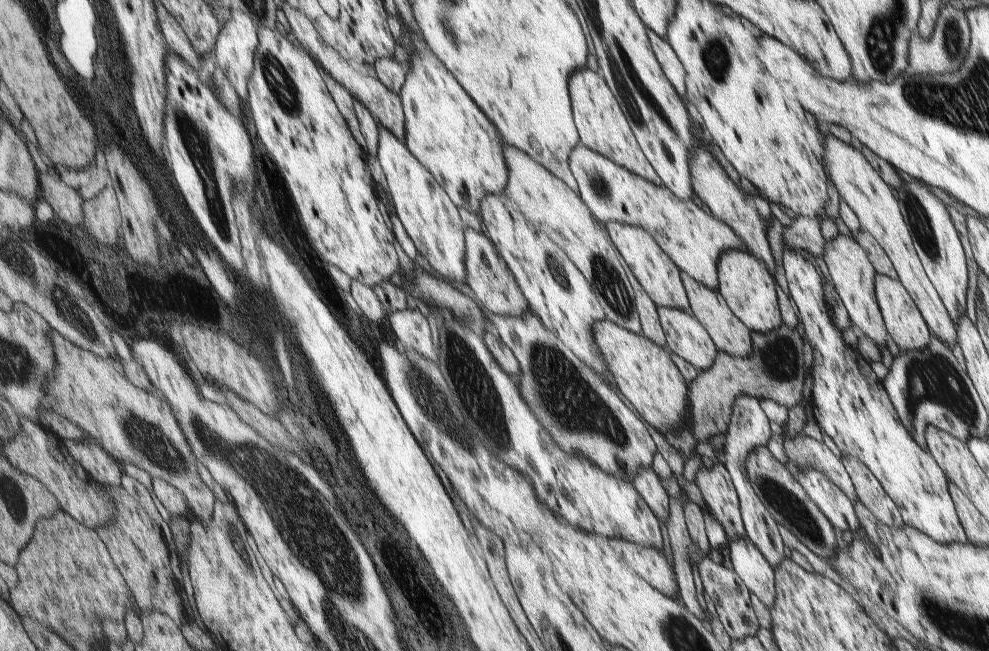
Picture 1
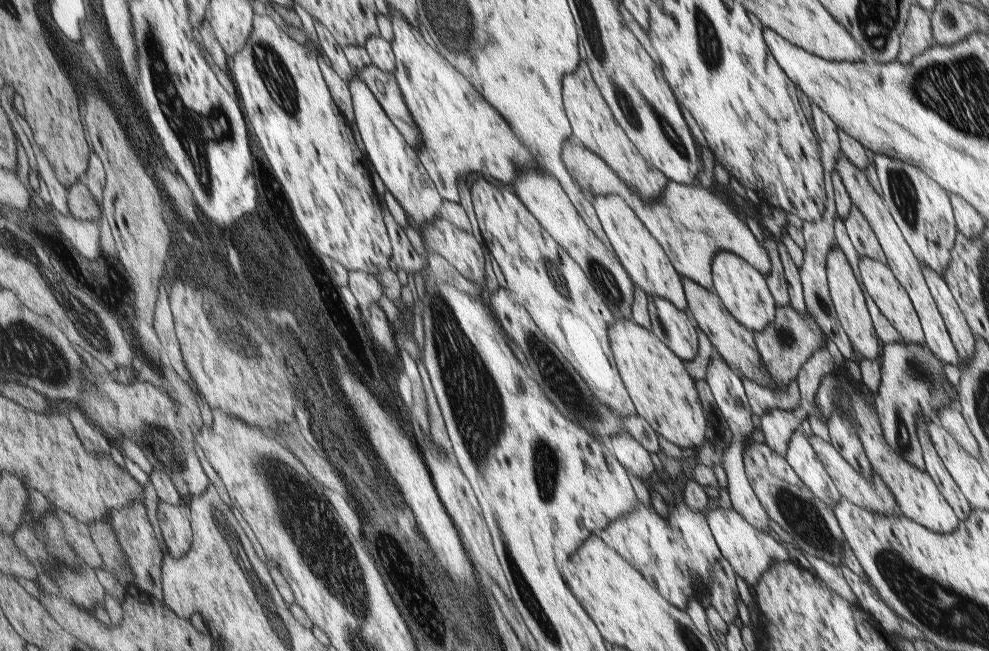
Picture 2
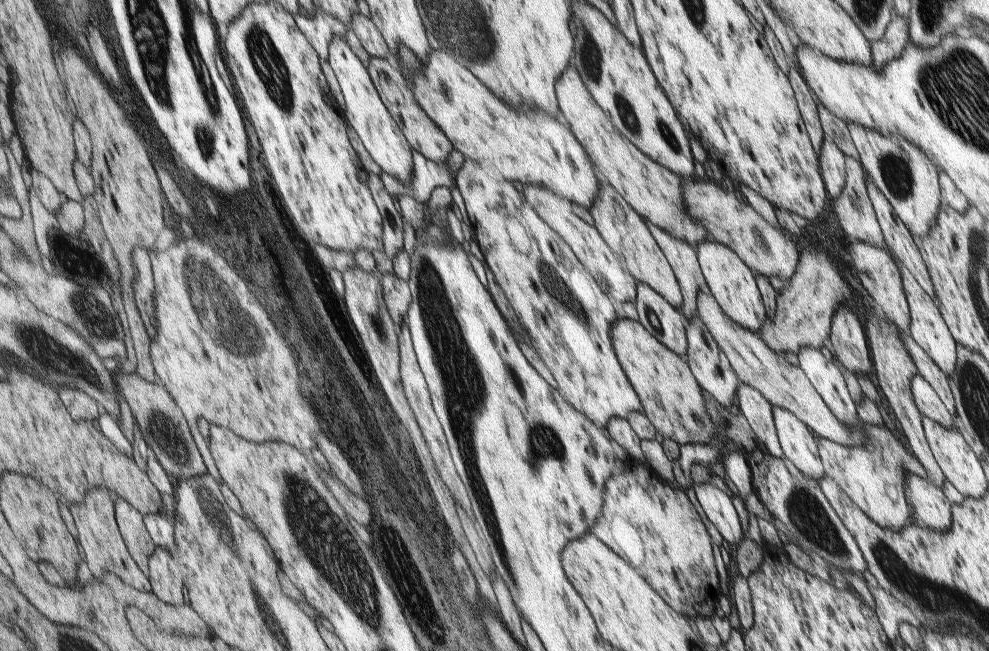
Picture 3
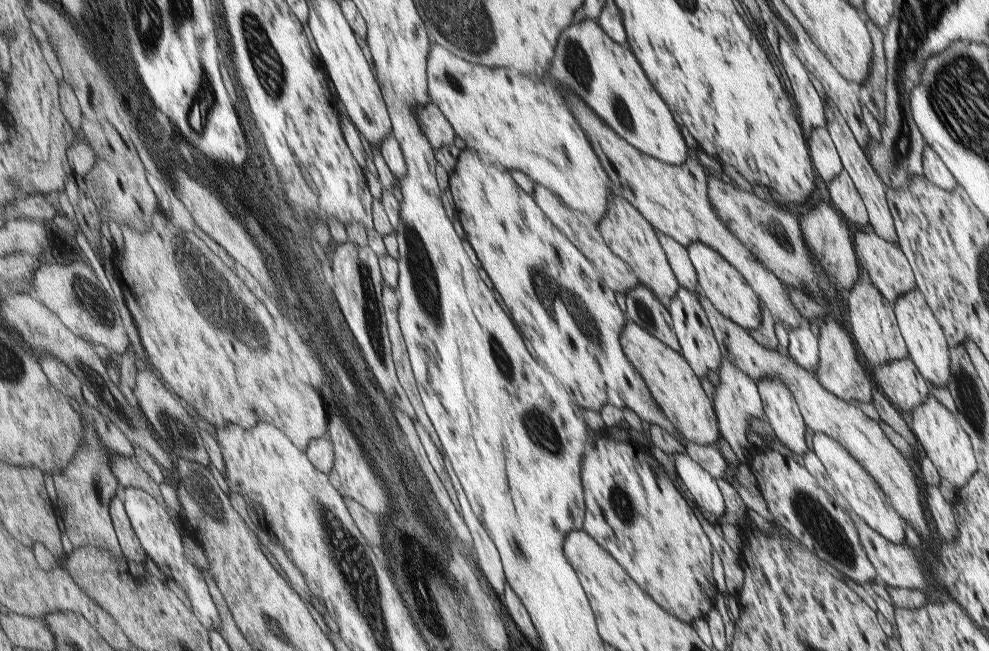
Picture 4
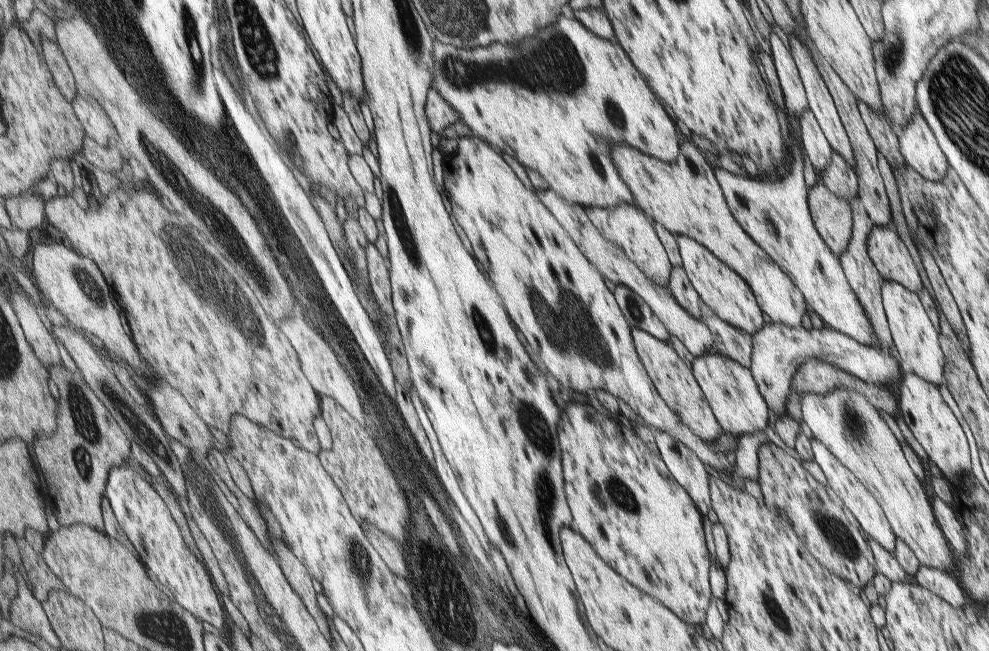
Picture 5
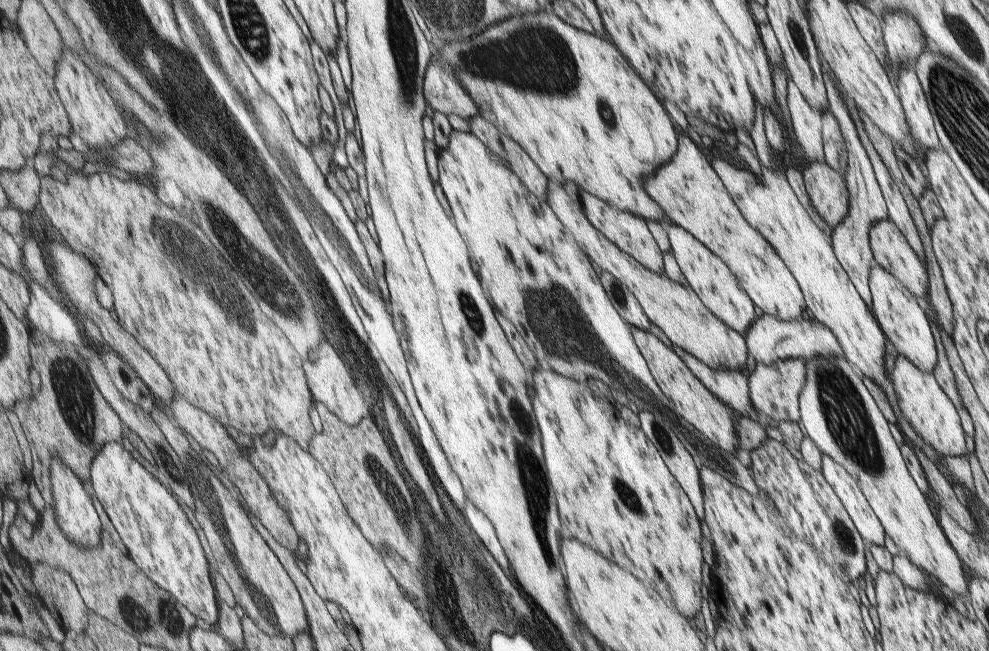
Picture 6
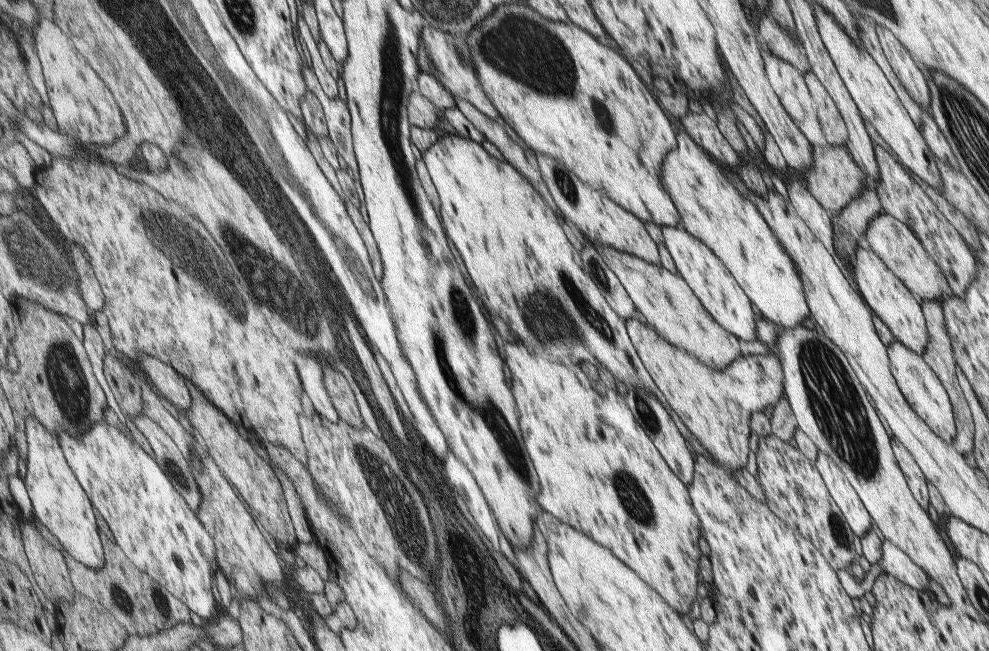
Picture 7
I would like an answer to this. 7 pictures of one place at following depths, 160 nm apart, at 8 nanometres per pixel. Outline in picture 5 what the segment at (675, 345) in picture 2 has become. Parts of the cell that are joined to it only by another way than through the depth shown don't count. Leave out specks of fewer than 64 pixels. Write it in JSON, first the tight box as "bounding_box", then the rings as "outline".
{"bounding_box":[613,284,668,342],"outline":[[[617,284],[613,290],[613,296],[623,313],[624,320],[631,327],[640,328],[663,342],[667,341],[668,330],[639,295],[636,295],[630,288]]]}

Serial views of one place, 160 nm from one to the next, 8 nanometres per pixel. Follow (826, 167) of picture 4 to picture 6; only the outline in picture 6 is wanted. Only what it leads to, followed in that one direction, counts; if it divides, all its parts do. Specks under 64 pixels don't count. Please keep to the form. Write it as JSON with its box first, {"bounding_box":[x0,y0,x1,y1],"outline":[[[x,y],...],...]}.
{"bounding_box":[786,78,823,163],"outline":[[[789,78],[786,80],[786,99],[794,140],[801,155],[808,162],[823,163],[822,124],[820,114],[803,98],[799,89]]]}

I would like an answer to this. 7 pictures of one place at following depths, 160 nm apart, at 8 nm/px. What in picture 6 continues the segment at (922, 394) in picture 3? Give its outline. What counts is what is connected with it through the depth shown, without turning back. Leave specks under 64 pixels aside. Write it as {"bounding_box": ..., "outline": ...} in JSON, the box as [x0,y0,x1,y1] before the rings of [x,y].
{"bounding_box":[743,314,844,365],"outline":[[[760,314],[753,326],[751,326],[743,336],[746,341],[746,350],[749,352],[750,357],[754,360],[755,364],[774,365],[774,362],[785,359],[803,359],[804,361],[808,361],[815,357],[844,356],[841,345],[836,341],[832,332],[819,321],[811,319],[804,320],[801,318],[799,320],[785,322],[769,315]]]}

